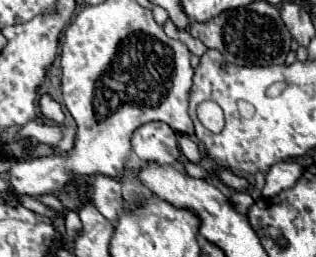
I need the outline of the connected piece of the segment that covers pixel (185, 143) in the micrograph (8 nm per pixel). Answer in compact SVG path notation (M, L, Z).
M177 133L177 141L179 141L179 149L183 151L183 155L185 155L191 163L199 163L201 153L199 153L197 145L195 145L187 135L179 135L179 133Z

